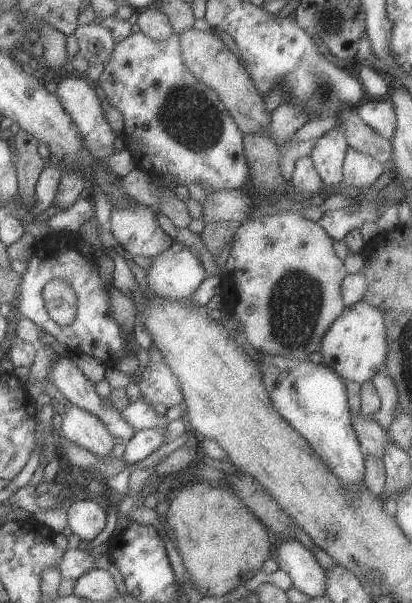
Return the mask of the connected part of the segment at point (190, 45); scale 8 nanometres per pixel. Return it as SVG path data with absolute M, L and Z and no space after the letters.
M189 28L176 34L183 65L203 85L215 91L223 107L229 112L231 119L242 134L261 134L271 138L277 146L282 146L291 139L277 139L270 132L270 113L267 111L263 94L256 88L246 69L237 62L233 53L217 37L215 32Z

